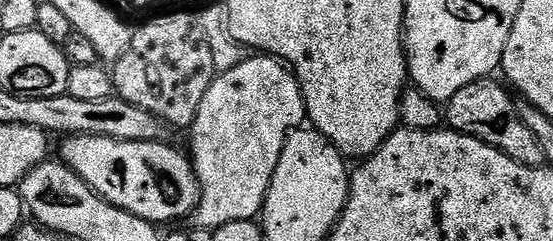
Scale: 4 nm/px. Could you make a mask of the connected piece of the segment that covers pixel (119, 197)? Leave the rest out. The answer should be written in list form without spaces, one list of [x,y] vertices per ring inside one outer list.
[[[93,135],[68,136],[64,141],[67,142],[64,143],[61,154],[63,164],[73,170],[95,194],[105,198],[109,203],[152,223],[179,221],[182,217],[190,218],[194,214],[199,201],[199,185],[195,180],[192,162],[186,156],[183,158],[173,146],[163,145],[167,143],[162,140],[137,143]]]

